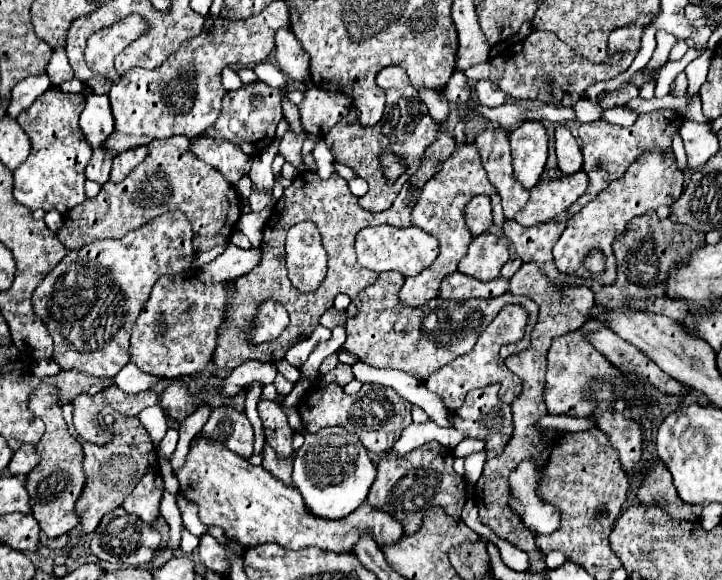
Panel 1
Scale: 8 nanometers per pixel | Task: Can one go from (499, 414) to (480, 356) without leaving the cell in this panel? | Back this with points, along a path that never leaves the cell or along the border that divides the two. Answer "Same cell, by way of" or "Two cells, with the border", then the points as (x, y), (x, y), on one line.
Two cells, with the border (452, 414), (456, 413), (456, 410), (463, 406), (466, 394), (470, 390), (485, 388), (494, 384), (499, 385), (498, 396), (500, 400), (511, 405)

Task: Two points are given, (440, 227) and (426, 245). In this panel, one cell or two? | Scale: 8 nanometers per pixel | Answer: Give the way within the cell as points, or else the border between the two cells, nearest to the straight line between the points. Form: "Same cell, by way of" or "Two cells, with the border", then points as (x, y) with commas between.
Two cells, with the border (405, 277), (414, 277), (421, 274), (436, 261), (440, 253), (440, 241), (438, 238), (413, 225)

